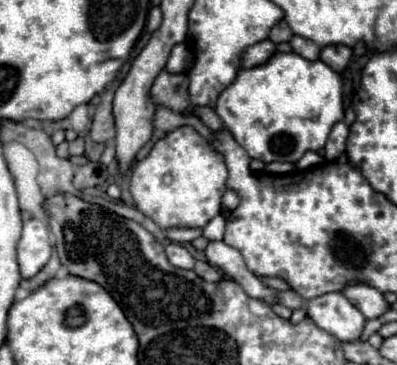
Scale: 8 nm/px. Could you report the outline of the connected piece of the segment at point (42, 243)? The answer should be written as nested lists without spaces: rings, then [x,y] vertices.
[[[36,218],[26,220],[16,252],[22,278],[34,278],[50,260],[52,254],[50,230]]]

